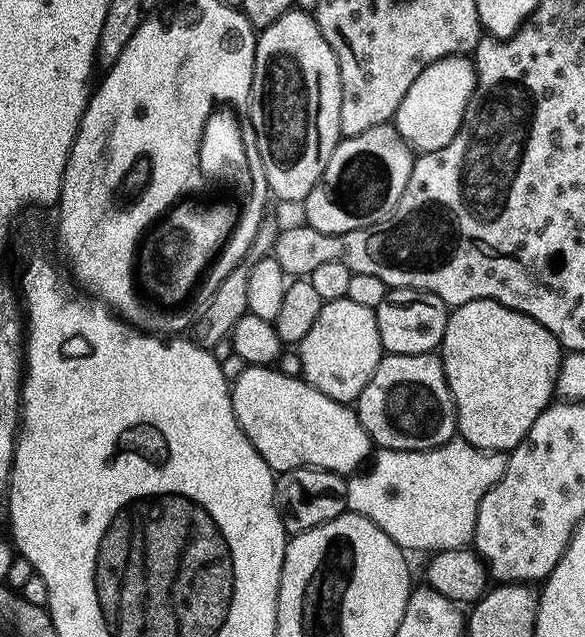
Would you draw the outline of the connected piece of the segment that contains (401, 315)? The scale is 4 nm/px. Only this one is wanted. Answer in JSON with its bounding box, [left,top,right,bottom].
[373,287,449,355]

